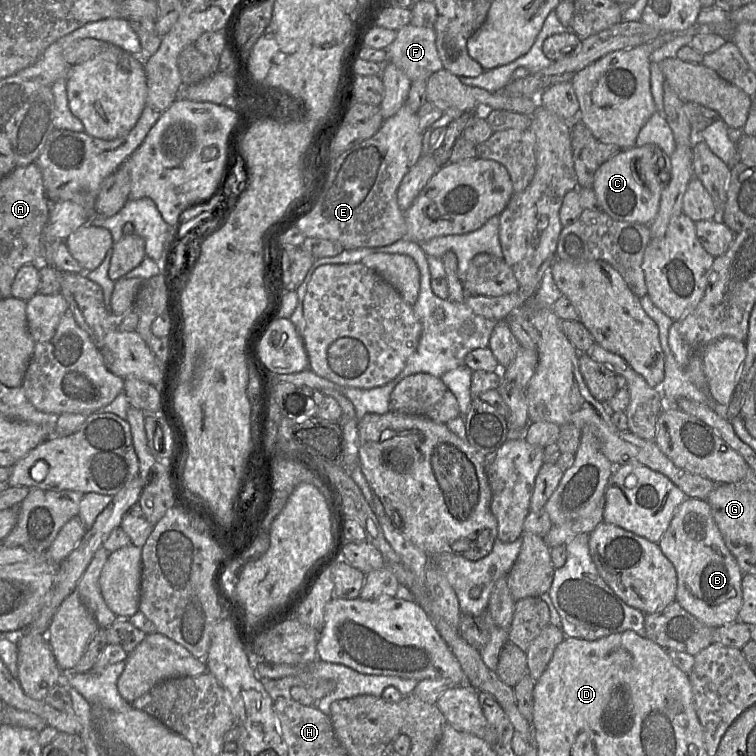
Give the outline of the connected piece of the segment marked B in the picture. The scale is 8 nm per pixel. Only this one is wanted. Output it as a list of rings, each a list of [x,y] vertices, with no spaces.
[[[685,498],[657,543],[677,573],[676,602],[699,621],[718,628],[738,621],[743,572],[726,547],[706,500]]]

